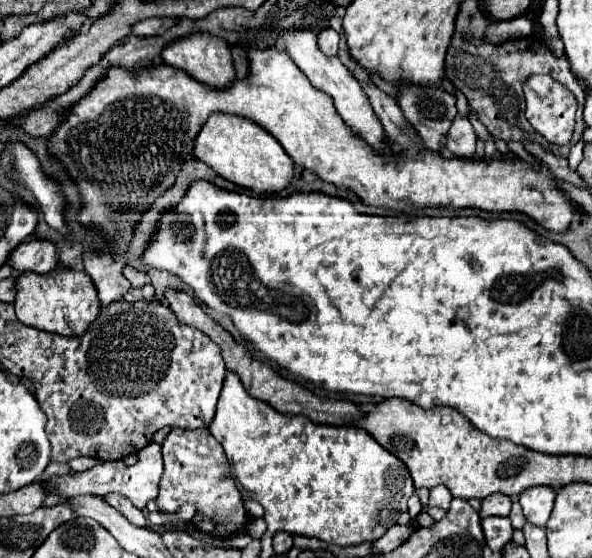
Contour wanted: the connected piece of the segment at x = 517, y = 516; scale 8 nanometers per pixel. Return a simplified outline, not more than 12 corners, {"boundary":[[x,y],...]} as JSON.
{"boundary":[[517,497],[513,499],[509,519],[515,529],[523,529],[527,519],[523,517]]}

